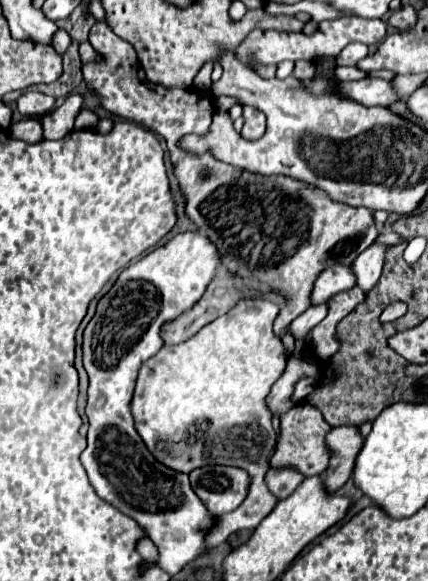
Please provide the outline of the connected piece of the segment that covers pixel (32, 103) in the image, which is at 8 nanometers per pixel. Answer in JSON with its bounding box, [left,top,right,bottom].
[17,91,55,117]

